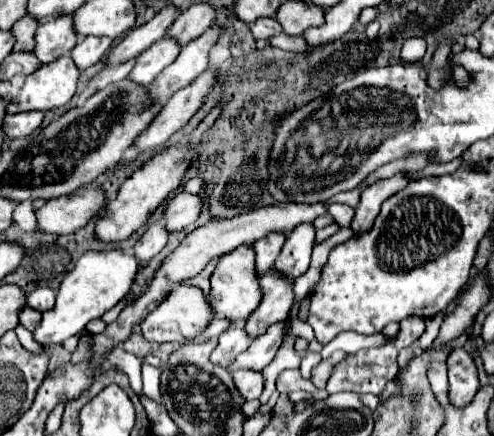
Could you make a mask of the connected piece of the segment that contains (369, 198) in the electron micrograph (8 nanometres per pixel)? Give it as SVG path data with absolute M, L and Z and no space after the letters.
M397 173L391 179L383 179L383 181L377 181L375 185L365 187L363 195L361 195L361 201L355 209L355 221L353 221L355 233L369 231L373 227L375 217L379 215L381 203L385 199L389 199L393 193L397 193L399 189L403 189L407 183L409 183L409 179L405 179L403 173Z

